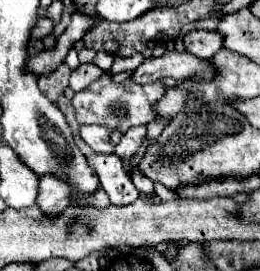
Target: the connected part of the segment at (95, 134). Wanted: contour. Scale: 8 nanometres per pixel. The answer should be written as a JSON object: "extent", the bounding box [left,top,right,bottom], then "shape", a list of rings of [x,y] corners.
{"extent":[79,125,113,153],"shape":[[[81,125],[79,129],[81,139],[97,153],[113,153],[113,143],[109,137],[109,131],[101,125]]]}

